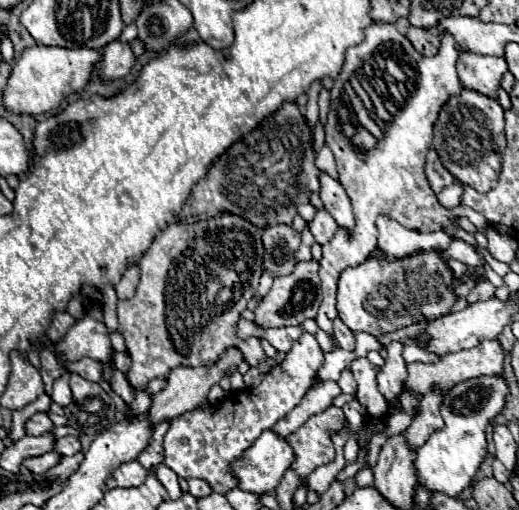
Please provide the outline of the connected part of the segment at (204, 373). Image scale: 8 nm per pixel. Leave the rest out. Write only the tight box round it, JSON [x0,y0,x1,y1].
[148,348,242,426]

